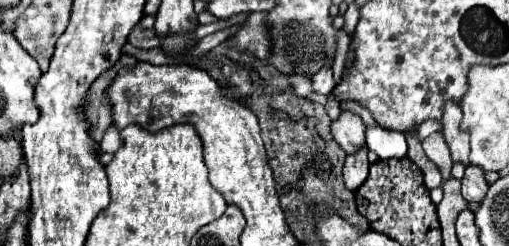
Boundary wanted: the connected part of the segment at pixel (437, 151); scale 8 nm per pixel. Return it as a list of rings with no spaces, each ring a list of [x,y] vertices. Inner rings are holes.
[[[438,131],[438,133],[432,133],[430,137],[426,137],[426,139],[422,141],[422,147],[424,147],[428,159],[438,165],[438,169],[442,171],[442,177],[448,179],[454,161],[452,161],[452,157],[450,157],[450,149],[448,149],[442,133]]]

